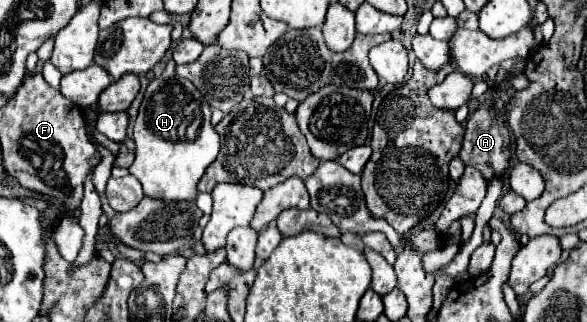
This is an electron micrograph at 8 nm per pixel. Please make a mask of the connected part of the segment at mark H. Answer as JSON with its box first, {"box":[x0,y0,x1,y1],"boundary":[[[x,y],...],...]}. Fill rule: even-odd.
{"box":[129,76,221,200],"boundary":[[[159,76],[149,82],[139,114],[135,120],[135,162],[129,166],[131,176],[135,176],[145,196],[157,200],[195,200],[197,182],[205,174],[207,166],[217,158],[221,148],[221,138],[211,124],[211,110],[205,104],[199,90],[189,80],[171,82],[167,76]],[[201,116],[197,128],[197,138],[187,140],[185,130]]]}

